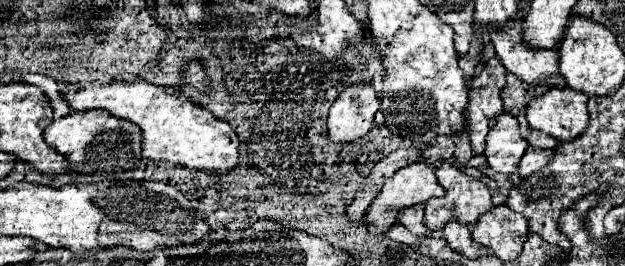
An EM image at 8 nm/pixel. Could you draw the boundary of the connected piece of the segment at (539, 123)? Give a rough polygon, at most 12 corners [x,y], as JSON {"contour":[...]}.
{"contour":[[548,88],[526,106],[528,124],[560,142],[588,126],[588,96]]}

